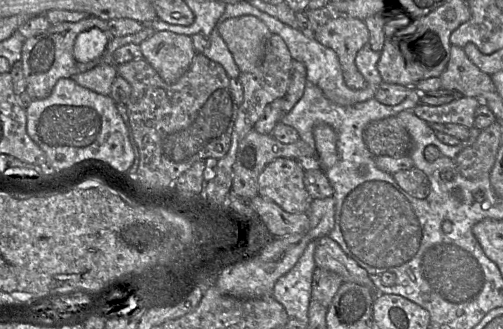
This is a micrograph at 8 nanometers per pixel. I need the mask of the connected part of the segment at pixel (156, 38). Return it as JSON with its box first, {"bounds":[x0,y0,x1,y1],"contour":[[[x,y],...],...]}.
{"bounds":[139,31,197,84],"contour":[[[170,31],[155,32],[139,45],[143,58],[167,84],[176,83],[197,54],[192,37]]]}

